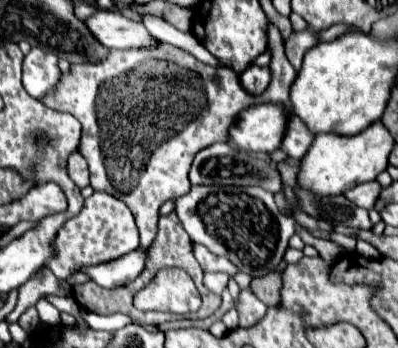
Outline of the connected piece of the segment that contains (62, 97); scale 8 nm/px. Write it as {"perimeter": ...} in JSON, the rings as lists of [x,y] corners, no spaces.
{"perimeter":[[[268,23],[268,49],[270,49],[270,71],[272,71],[272,81],[268,85],[268,89],[260,95],[260,97],[250,97],[248,93],[244,93],[244,89],[240,87],[238,83],[238,73],[234,73],[232,69],[228,67],[208,67],[206,63],[200,63],[196,57],[192,57],[190,53],[182,51],[182,49],[174,49],[172,45],[160,45],[156,49],[130,49],[130,51],[112,51],[110,57],[106,57],[106,61],[98,61],[94,65],[72,65],[72,71],[70,73],[64,73],[62,75],[62,81],[58,85],[58,91],[54,91],[52,95],[44,97],[42,103],[50,105],[52,109],[64,109],[68,113],[72,113],[80,123],[82,123],[82,139],[80,139],[80,145],[78,145],[78,151],[86,157],[88,161],[88,167],[90,167],[90,185],[94,187],[94,191],[106,191],[106,193],[112,193],[114,197],[118,197],[120,201],[124,201],[134,219],[136,219],[136,225],[140,229],[140,249],[146,249],[154,237],[156,237],[156,225],[158,225],[158,211],[160,207],[168,201],[168,199],[178,199],[182,195],[186,195],[190,191],[190,181],[188,181],[188,171],[190,171],[190,165],[192,165],[192,159],[194,159],[194,153],[198,153],[198,149],[204,149],[206,145],[212,145],[216,141],[226,141],[226,129],[234,123],[234,117],[238,117],[238,113],[242,109],[246,109],[248,105],[256,105],[256,103],[288,103],[288,91],[290,91],[290,85],[294,81],[294,75],[296,75],[296,69],[290,65],[290,61],[286,59],[286,53],[284,53],[284,39],[282,39],[282,33],[280,29],[274,25],[274,23]]]}

